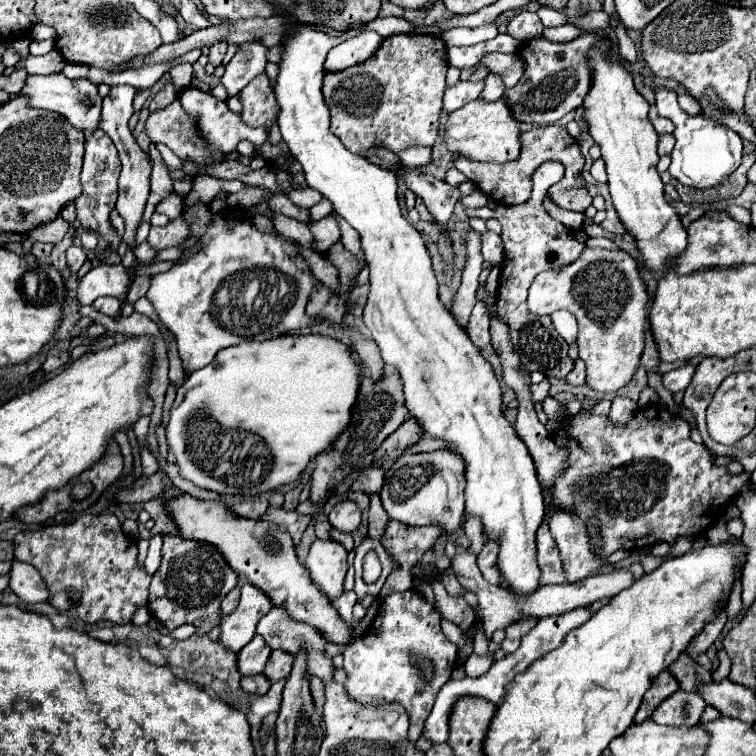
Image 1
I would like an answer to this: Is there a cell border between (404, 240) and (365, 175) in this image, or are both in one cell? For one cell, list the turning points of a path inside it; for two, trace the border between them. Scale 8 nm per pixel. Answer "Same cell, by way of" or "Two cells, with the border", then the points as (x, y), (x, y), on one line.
Same cell, by way of (374, 211)

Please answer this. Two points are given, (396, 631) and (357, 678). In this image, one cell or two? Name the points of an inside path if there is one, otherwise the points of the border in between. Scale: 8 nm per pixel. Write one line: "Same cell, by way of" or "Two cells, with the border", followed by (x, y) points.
Same cell, by way of (387, 645)

